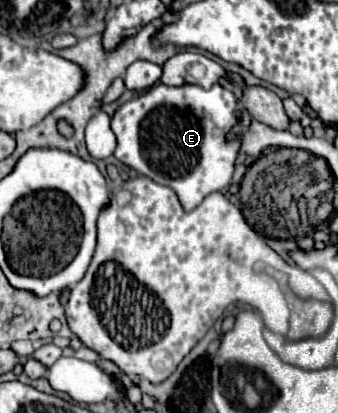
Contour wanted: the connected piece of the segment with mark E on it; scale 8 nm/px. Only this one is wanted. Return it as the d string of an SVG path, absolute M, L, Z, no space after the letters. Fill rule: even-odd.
M158 83L148 93L120 105L114 113L112 131L118 141L114 157L148 179L174 189L182 207L194 209L206 195L230 187L242 133L232 139L228 139L228 133L238 121L238 99L220 83L210 89L190 83L180 87Z

